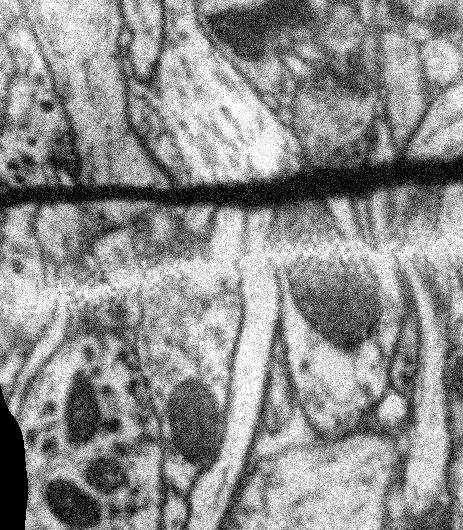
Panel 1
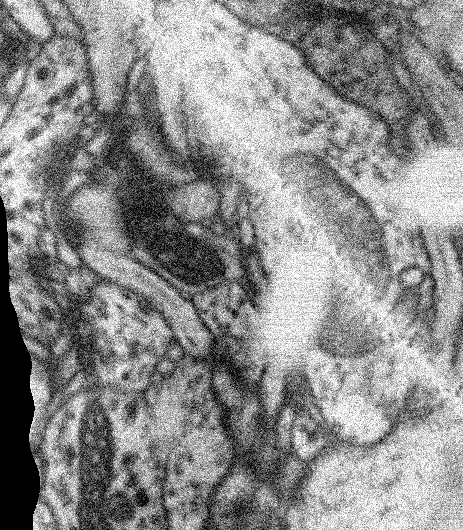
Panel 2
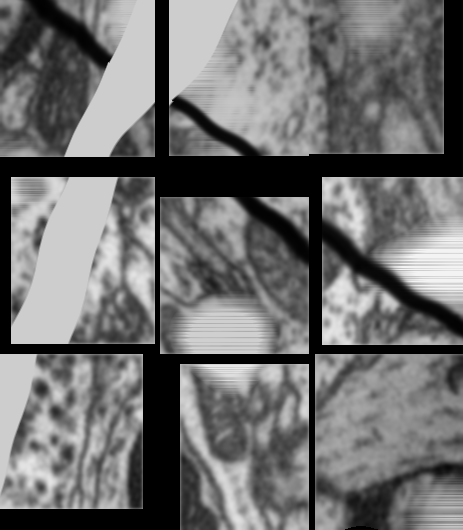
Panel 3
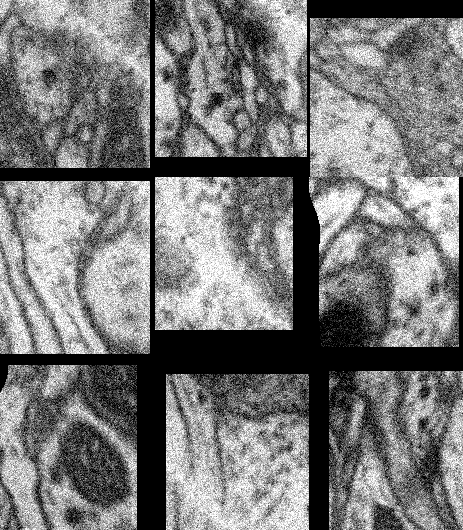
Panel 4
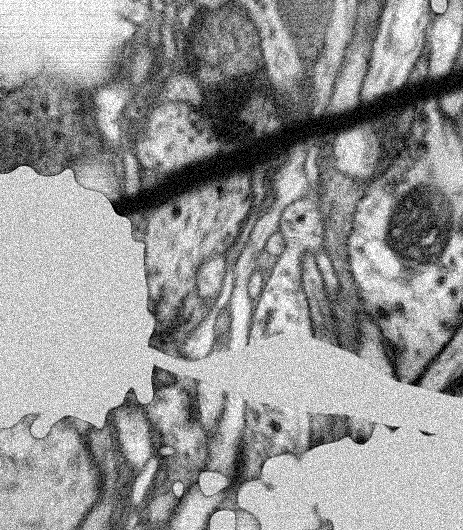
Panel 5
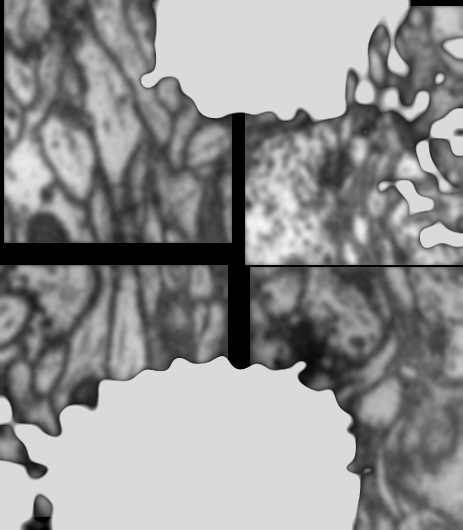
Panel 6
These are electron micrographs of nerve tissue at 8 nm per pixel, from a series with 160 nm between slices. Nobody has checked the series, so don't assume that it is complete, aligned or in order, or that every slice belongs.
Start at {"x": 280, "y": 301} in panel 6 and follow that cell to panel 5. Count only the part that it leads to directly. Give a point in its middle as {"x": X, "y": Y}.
{"x": 210, "y": 277}

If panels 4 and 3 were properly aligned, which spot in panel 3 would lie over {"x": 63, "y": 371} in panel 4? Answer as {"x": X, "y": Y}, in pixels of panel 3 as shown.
{"x": 15, "y": 90}

